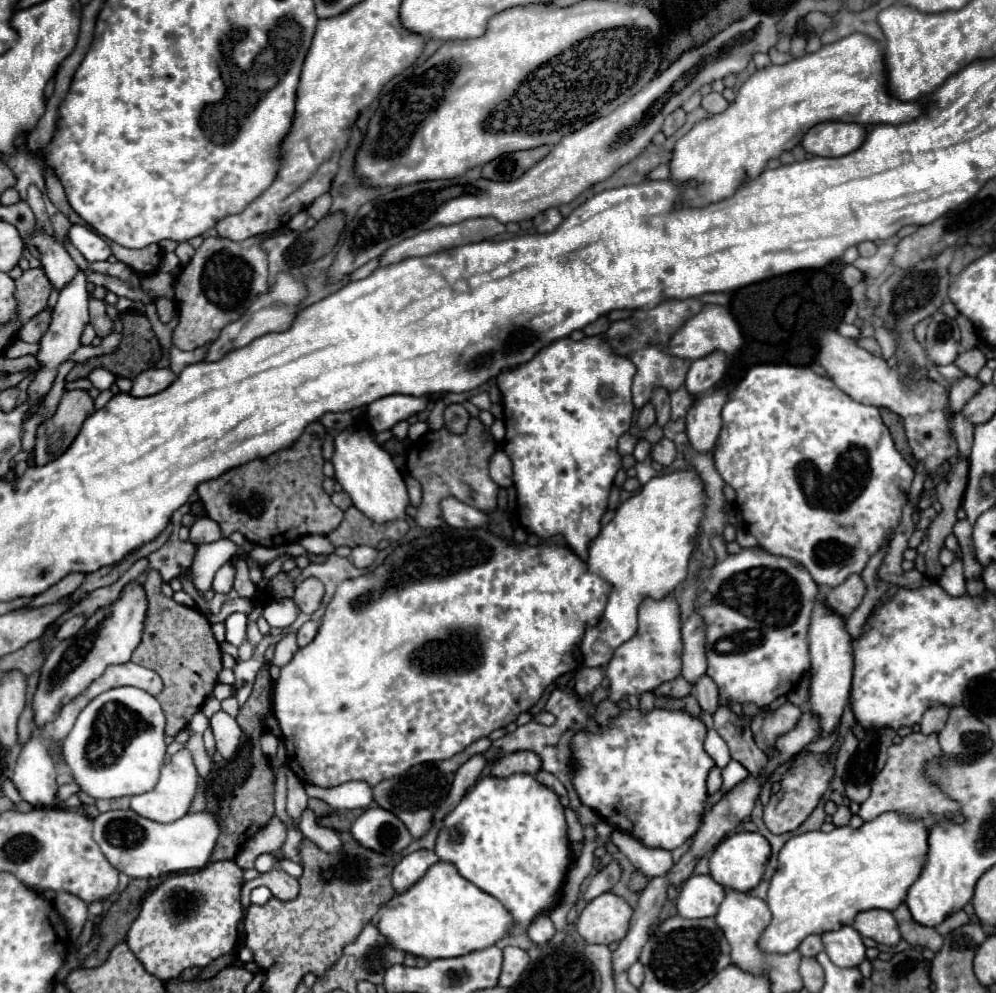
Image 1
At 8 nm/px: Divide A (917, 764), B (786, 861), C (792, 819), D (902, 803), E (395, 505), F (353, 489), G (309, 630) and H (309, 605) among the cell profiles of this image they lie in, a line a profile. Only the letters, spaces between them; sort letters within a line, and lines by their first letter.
A D
B
C
E F
G
H

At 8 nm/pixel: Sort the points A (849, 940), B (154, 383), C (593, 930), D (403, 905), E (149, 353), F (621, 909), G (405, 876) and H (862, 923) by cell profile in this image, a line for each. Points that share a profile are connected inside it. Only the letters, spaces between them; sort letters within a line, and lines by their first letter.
A
B
C F
D
E
G
H

